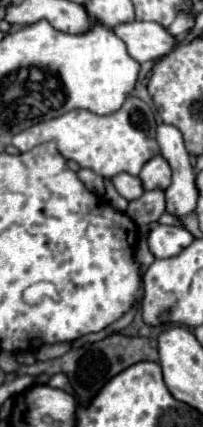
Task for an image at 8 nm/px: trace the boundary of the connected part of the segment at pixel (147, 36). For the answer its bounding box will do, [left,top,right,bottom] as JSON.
[112,22,174,62]

